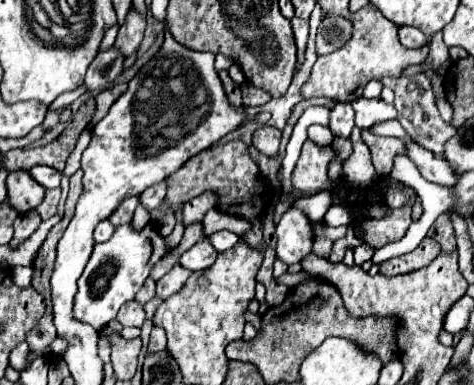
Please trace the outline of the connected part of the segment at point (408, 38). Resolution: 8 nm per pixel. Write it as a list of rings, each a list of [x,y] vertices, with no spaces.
[[[401,26],[399,28],[399,40],[403,42],[403,46],[407,48],[419,48],[427,42],[427,36],[419,30],[419,28],[413,28],[413,26]]]

